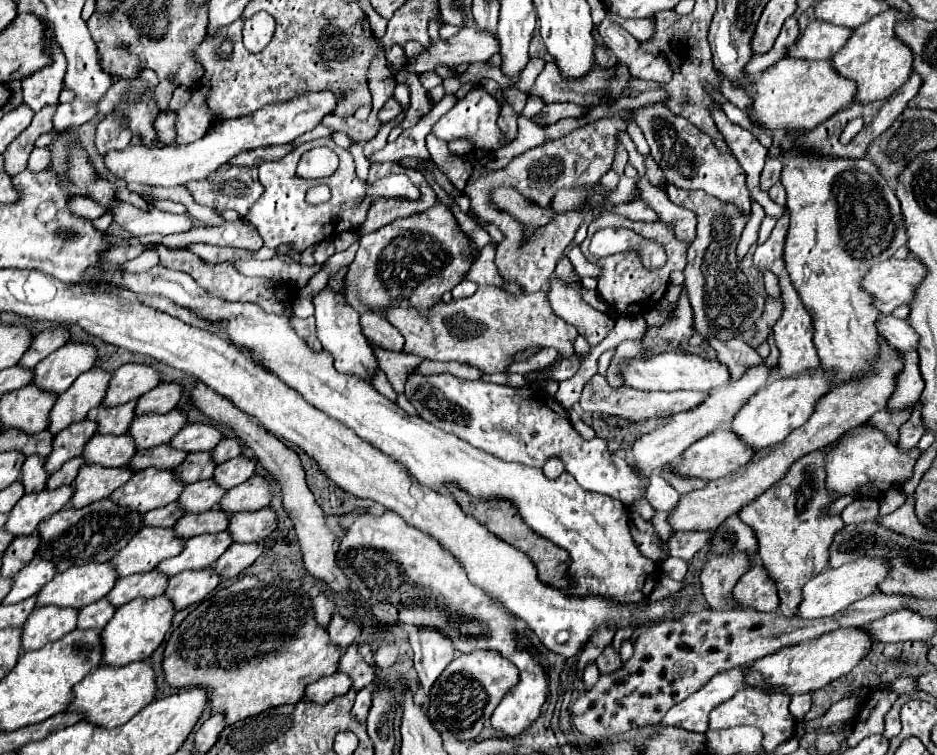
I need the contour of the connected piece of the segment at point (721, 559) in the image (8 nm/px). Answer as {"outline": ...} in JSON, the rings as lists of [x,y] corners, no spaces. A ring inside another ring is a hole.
{"outline":[[[741,553],[737,555],[711,555],[711,559],[705,563],[701,571],[701,583],[703,583],[703,595],[711,609],[727,609],[733,605],[729,599],[729,591],[733,591],[735,581],[743,575],[743,571],[749,571],[749,559]]]}

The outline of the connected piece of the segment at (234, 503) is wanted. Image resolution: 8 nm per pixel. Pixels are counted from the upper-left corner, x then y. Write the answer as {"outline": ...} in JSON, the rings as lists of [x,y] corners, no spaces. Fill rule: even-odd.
{"outline":[[[253,475],[245,483],[229,489],[223,499],[219,501],[219,509],[225,511],[227,515],[239,513],[239,511],[259,511],[269,505],[273,493],[269,487],[269,481]]]}

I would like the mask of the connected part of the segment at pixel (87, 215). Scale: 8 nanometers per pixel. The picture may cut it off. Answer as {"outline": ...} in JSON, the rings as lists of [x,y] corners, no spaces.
{"outline":[[[71,195],[67,199],[67,205],[69,205],[69,211],[77,217],[83,217],[83,219],[97,219],[101,217],[105,211],[95,203],[95,201],[89,201],[81,195]]]}

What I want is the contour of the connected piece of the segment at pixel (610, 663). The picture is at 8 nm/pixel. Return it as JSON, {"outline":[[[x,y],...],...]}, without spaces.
{"outline":[[[609,645],[609,647],[605,647],[603,653],[597,657],[595,665],[599,667],[599,673],[601,673],[601,675],[609,675],[609,673],[615,673],[615,671],[621,667],[621,659],[619,659],[619,655],[617,655],[617,653],[611,649],[611,645]]]}

